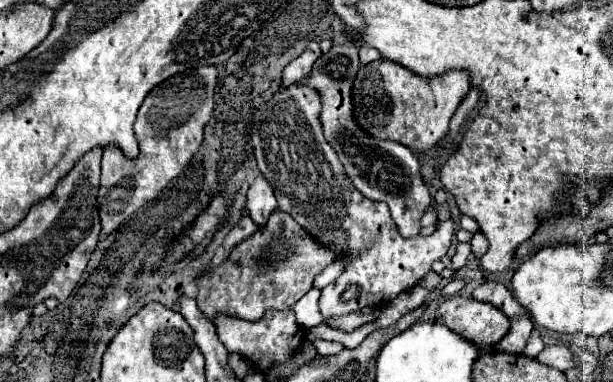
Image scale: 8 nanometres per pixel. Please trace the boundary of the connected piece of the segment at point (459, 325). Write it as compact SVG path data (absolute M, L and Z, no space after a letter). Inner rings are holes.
M460 295L440 303L436 323L446 325L456 335L480 345L482 349L494 347L510 329L510 319L500 309L476 299L464 299Z

